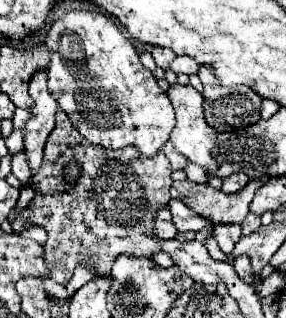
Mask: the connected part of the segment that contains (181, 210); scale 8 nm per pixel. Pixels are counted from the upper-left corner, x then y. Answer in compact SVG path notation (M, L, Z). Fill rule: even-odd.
M170 200L170 210L172 210L172 218L174 218L174 224L180 232L186 232L186 230L192 230L192 232L200 232L200 230L208 230L212 232L214 230L214 222L210 222L210 218L204 218L200 214L196 214L194 210L190 210L184 202L178 202L178 200Z

